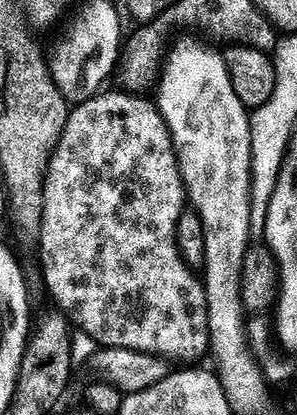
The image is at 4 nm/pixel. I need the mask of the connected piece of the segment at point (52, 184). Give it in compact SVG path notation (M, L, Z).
M125 91L117 92L103 92L75 104L69 110L66 123L58 135L58 144L50 155L50 163L46 166L44 180L40 186L40 232L37 236L39 235L38 253L42 256L42 281L46 284L51 299L58 304L57 312L65 317L71 326L79 325L95 341L95 346L140 351L152 357L165 359L167 362L198 363L201 362L198 360L202 356L204 358L207 356L210 328L203 282L199 278L198 281L194 278L195 270L186 263L178 246L177 225L183 210L187 208L188 198L186 184L182 182L182 174L178 171L175 147L162 114L158 112L157 104L150 102L149 105L148 102L142 101L146 99L141 96L131 95Z

